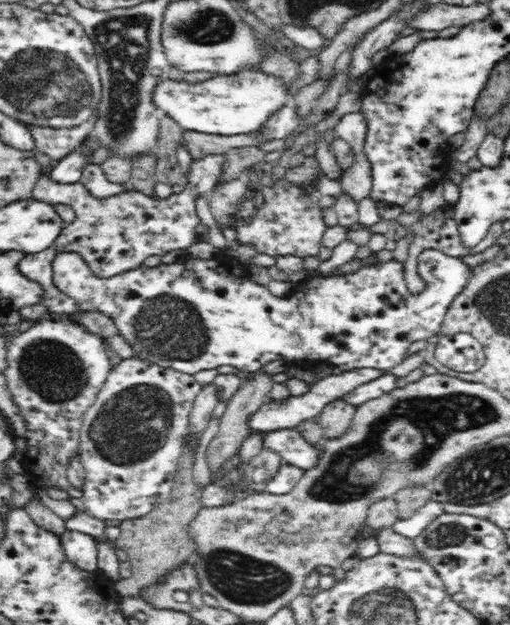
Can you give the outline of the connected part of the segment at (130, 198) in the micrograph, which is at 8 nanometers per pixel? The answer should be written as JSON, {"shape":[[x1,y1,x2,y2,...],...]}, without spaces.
{"shape":[[207,155,203,159,192,161,186,177,188,183,182,192,172,193,167,199,149,197,135,189,99,199,80,181,57,183,45,173,36,179,32,197,48,204,65,204,75,210,75,221,65,225,61,235,47,249,39,253,25,254,18,264,20,273,36,281,42,287,42,304,49,312,77,314,77,302,66,296,53,281,53,260,58,253,73,252,79,254,95,277,108,278,129,272,143,265,150,255,163,256,175,249,187,249,195,243,197,225,200,219,195,212,195,199,199,195,208,195,216,185,221,173,225,156]]}

